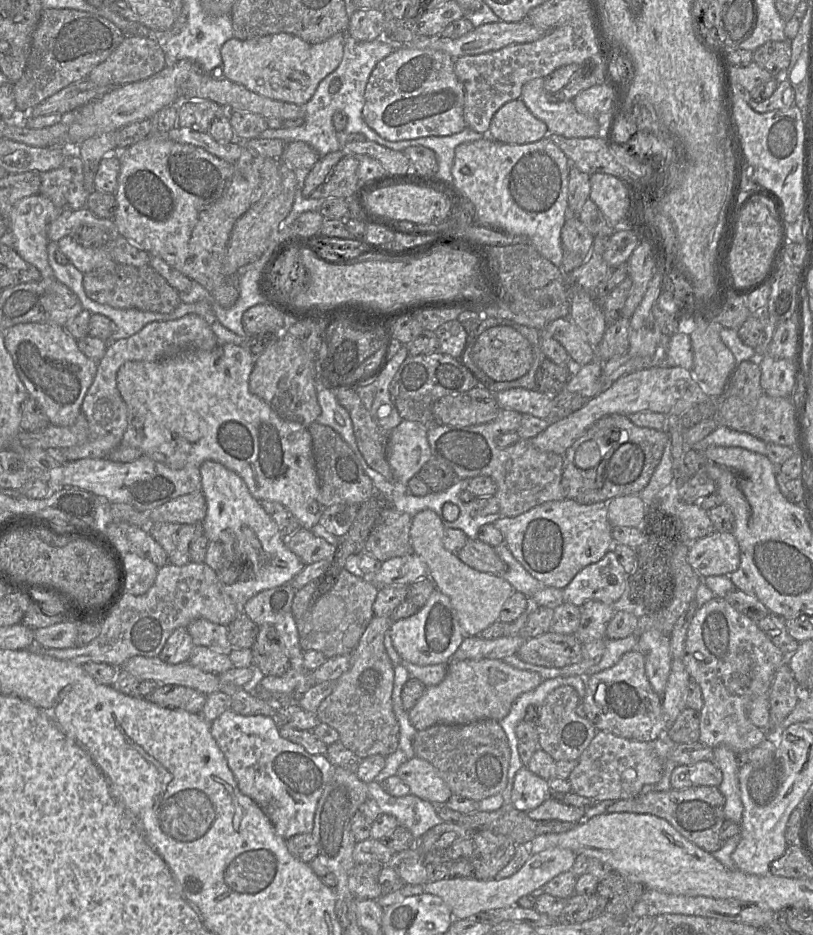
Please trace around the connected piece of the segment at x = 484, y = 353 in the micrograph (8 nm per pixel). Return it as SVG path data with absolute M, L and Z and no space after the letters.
M500 325L486 329L472 349L474 363L492 380L517 380L528 373L533 363L532 348L528 340L510 326Z

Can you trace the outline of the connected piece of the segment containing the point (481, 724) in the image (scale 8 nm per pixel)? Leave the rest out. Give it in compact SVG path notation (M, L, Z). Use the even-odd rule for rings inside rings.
M486 719L469 724L436 724L417 731L412 747L416 757L436 768L452 794L480 801L501 793L507 786L511 750L498 721Z

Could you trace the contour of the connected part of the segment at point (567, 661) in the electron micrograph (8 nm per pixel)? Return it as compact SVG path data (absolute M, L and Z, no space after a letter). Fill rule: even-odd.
M547 632L525 640L516 655L526 663L563 668L583 659L583 644L574 635Z

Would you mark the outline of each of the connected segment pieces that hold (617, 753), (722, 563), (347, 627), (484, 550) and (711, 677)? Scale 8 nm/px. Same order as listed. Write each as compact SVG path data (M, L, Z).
M598 731L578 759L568 781L572 792L596 801L627 800L637 797L646 785L656 784L663 774L654 742L629 740L611 732Z
M714 532L690 543L687 559L702 578L729 576L740 566L740 549L732 532Z
M345 568L340 572L334 586L320 594L322 576L297 590L292 602L292 615L295 620L300 646L303 653L319 651L327 659L351 655L358 646L362 635L374 617L373 605L379 589L368 577L357 577Z
M468 539L457 557L469 567L483 573L501 576L506 571L506 564L497 555L494 547L479 539Z
M715 596L700 606L689 625L683 657L690 680L694 680L699 685L703 695L699 741L712 748L723 745L735 754L740 754L766 740L766 732L750 721L748 707L756 696L770 693L775 673L787 657L755 621L740 613L724 598Z

